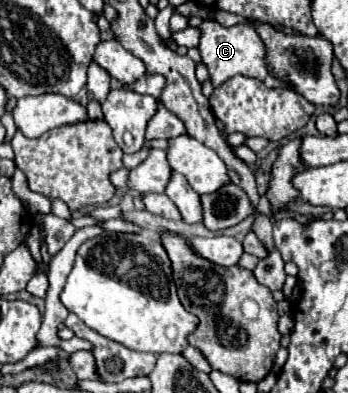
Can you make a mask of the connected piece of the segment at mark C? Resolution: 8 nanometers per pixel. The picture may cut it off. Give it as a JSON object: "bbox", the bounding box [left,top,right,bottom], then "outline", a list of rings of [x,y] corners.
{"bbox":[199,21,289,87],"outline":[[[203,21],[201,31],[203,31],[203,35],[201,35],[201,43],[199,43],[199,53],[201,53],[203,63],[209,69],[209,75],[213,79],[215,87],[219,87],[221,83],[225,83],[227,79],[231,79],[235,75],[247,75],[247,77],[261,79],[267,87],[289,87],[287,81],[273,77],[273,73],[267,69],[267,63],[265,63],[267,49],[253,25],[221,27],[219,23]]]}

